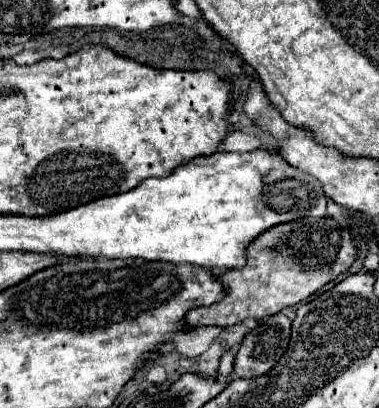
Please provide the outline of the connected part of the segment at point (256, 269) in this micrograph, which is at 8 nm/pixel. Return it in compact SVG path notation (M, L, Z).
M321 217L321 219L297 219L291 223L281 223L275 227L269 227L263 231L263 235L255 237L247 245L247 263L241 269L231 269L225 271L217 277L217 281L225 289L225 297L209 307L195 307L187 311L185 315L185 325L189 327L201 327L201 325L217 325L217 327L229 327L235 323L245 321L247 317L251 319L263 319L267 315L275 315L285 307L297 305L305 301L309 295L313 295L317 289L333 281L339 273L347 271L351 263L355 261L357 249L351 243L349 231L345 231L335 219L331 217Z

